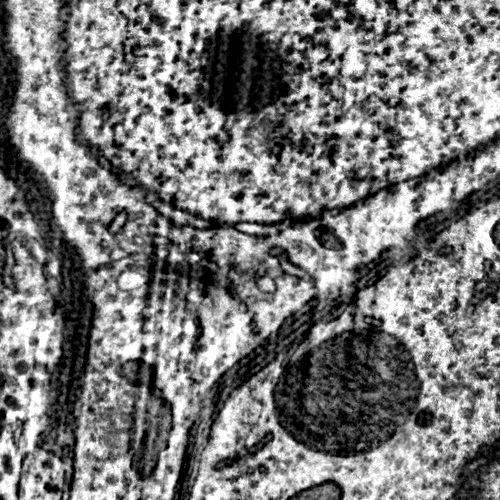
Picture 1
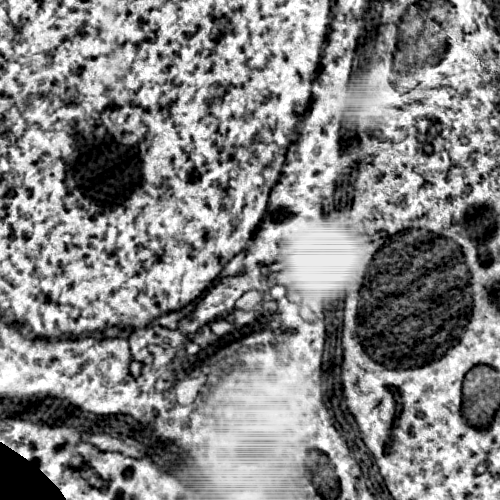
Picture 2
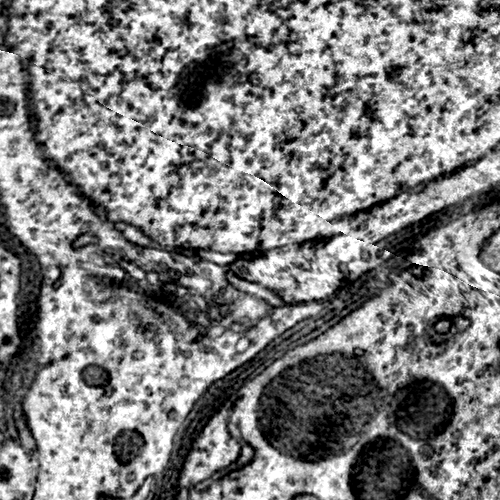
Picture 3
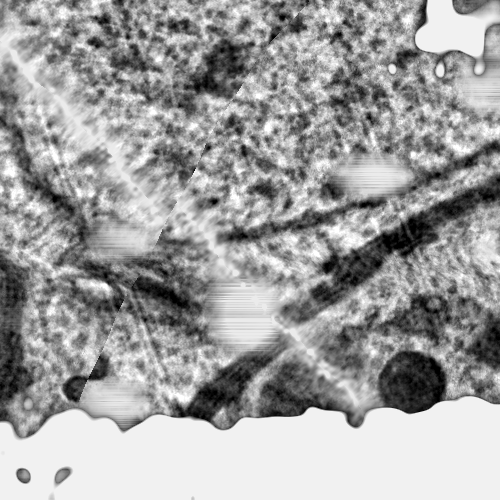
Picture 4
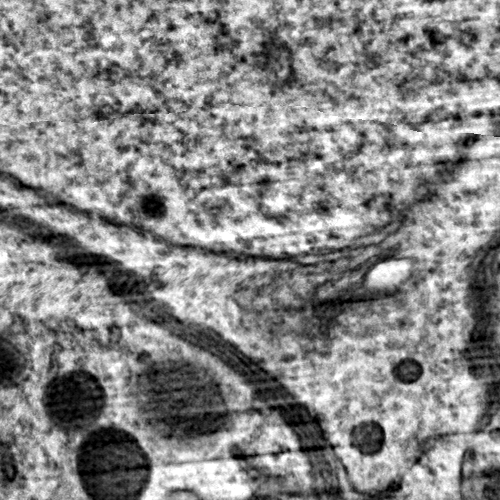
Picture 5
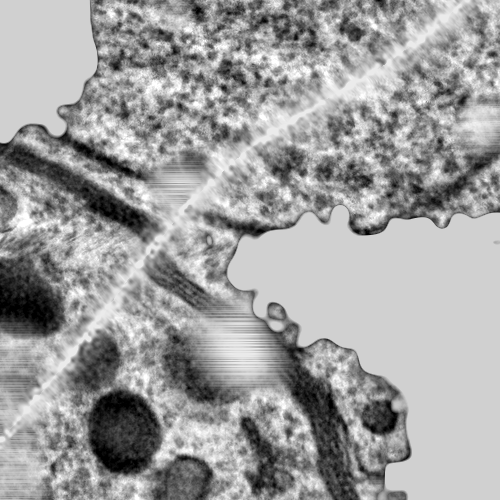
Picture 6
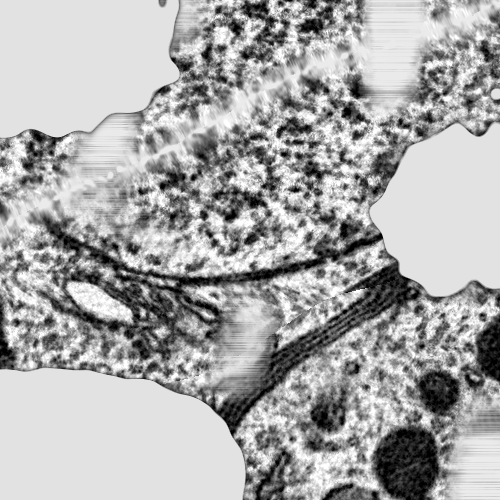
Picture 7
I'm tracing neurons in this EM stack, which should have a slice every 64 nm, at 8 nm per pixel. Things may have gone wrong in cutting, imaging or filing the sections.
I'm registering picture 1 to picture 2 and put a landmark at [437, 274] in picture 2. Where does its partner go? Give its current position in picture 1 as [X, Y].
[381, 391]

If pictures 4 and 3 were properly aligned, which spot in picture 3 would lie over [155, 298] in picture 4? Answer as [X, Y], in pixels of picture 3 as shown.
[152, 307]

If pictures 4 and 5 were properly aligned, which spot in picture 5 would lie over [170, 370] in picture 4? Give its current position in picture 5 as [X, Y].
[328, 374]

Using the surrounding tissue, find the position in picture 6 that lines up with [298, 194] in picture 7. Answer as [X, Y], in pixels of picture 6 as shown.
[223, 140]

